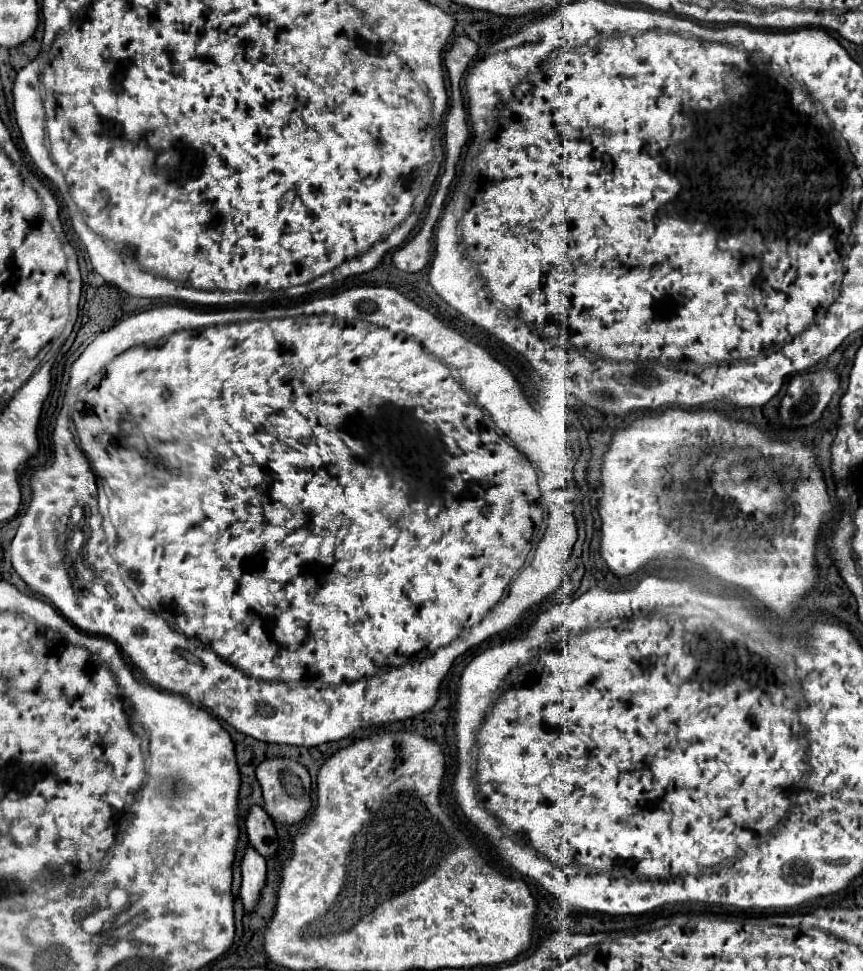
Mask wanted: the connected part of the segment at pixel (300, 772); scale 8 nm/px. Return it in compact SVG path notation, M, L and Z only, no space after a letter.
M266 759L258 765L256 777L260 781L264 793L264 811L282 825L302 823L313 808L312 793L310 793L310 775L306 767L292 759Z

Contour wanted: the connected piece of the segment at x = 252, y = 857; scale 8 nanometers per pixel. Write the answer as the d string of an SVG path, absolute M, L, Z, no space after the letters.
M248 847L240 863L240 869L242 869L240 897L244 903L244 911L250 915L258 907L260 891L264 889L266 883L266 861L254 851L254 847Z

